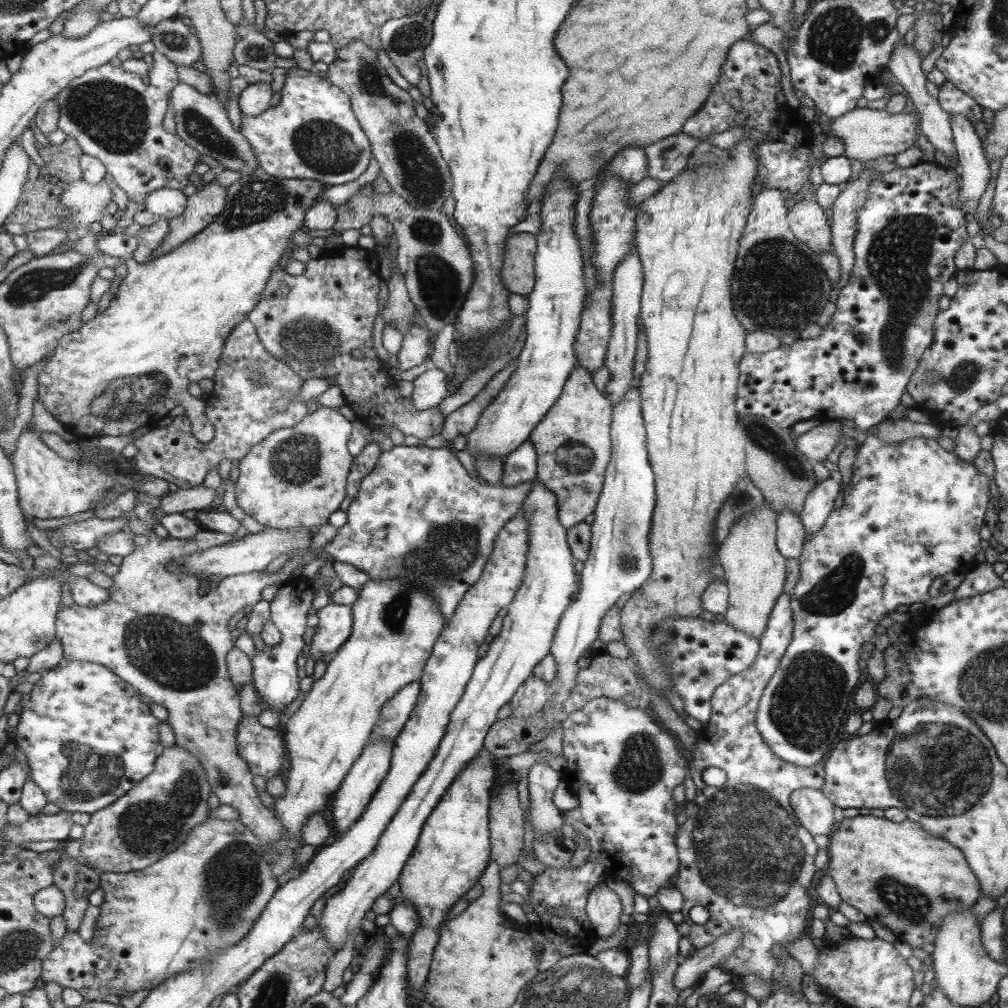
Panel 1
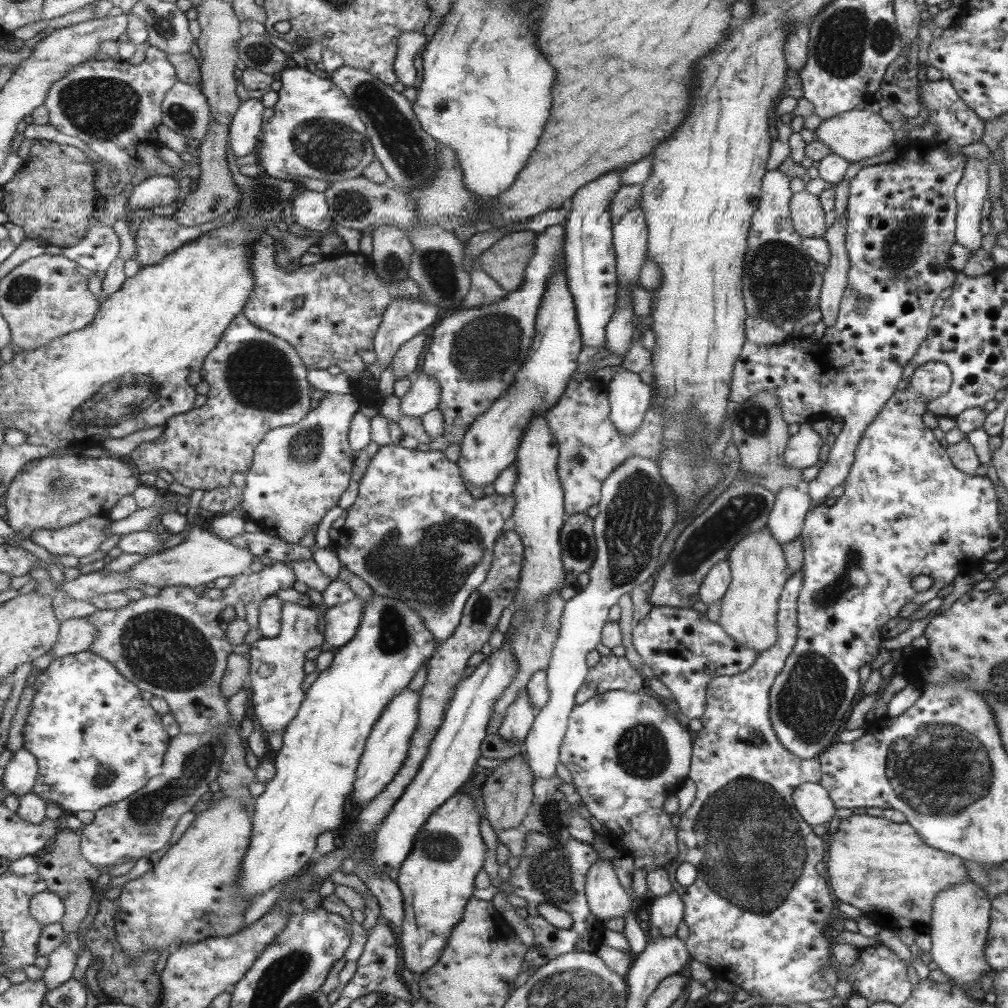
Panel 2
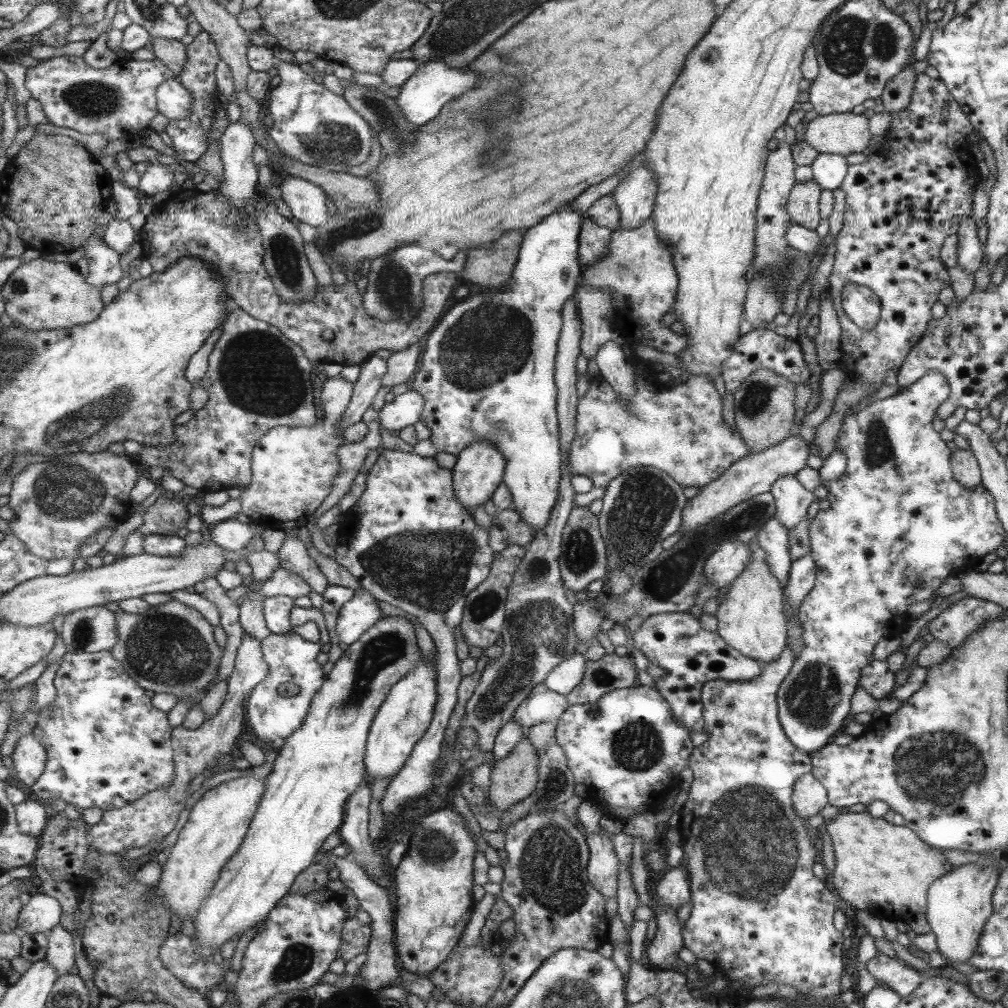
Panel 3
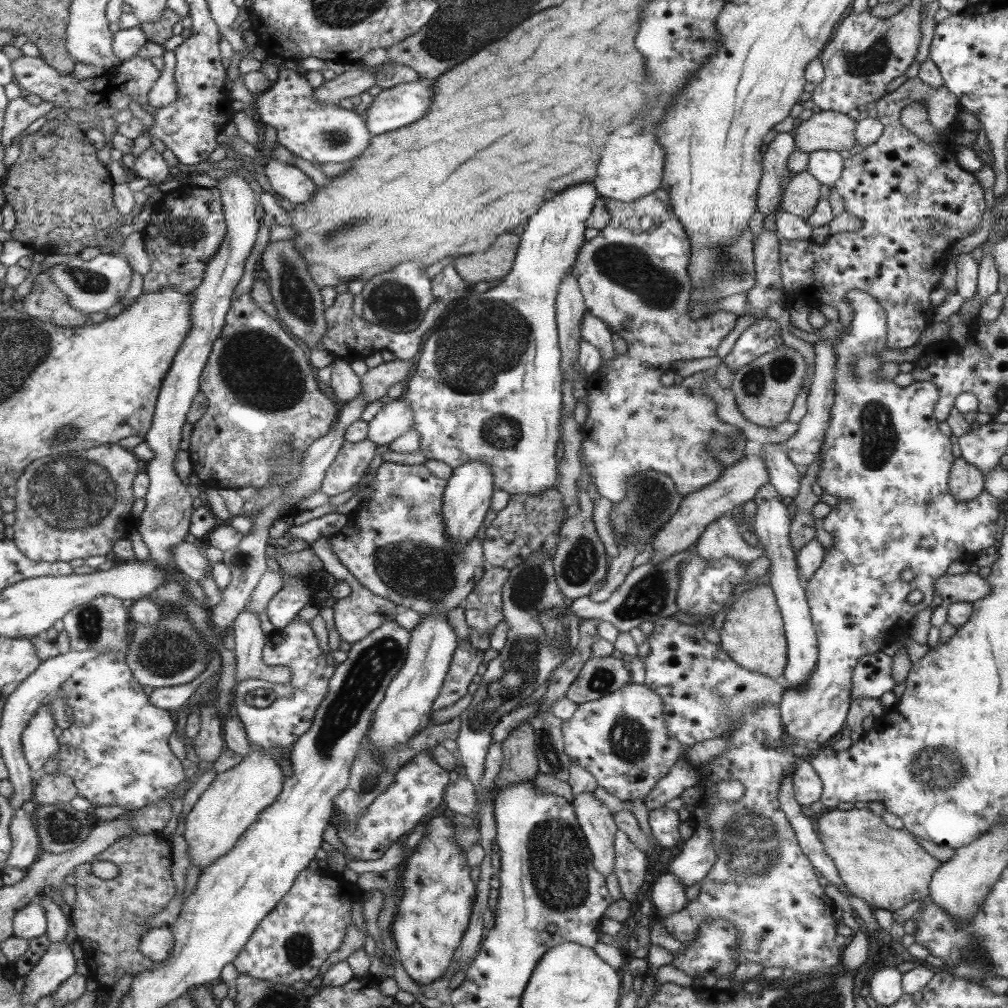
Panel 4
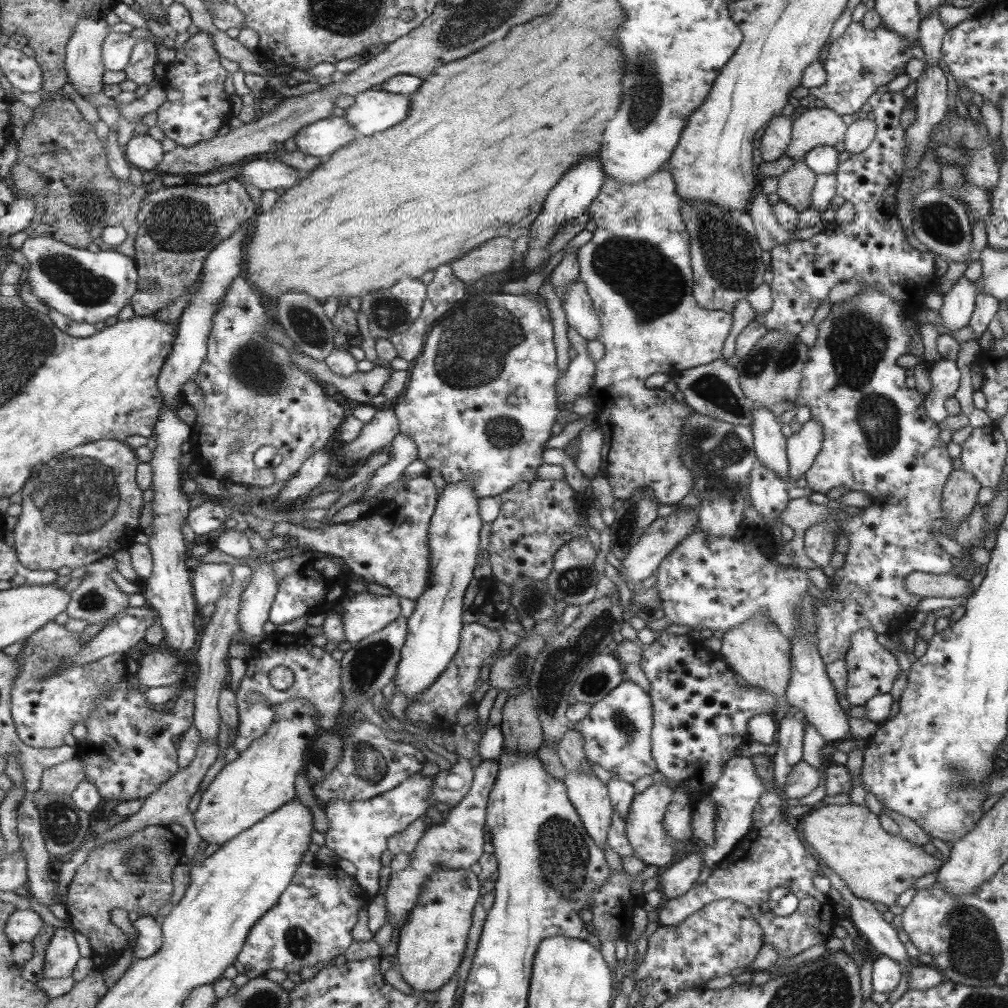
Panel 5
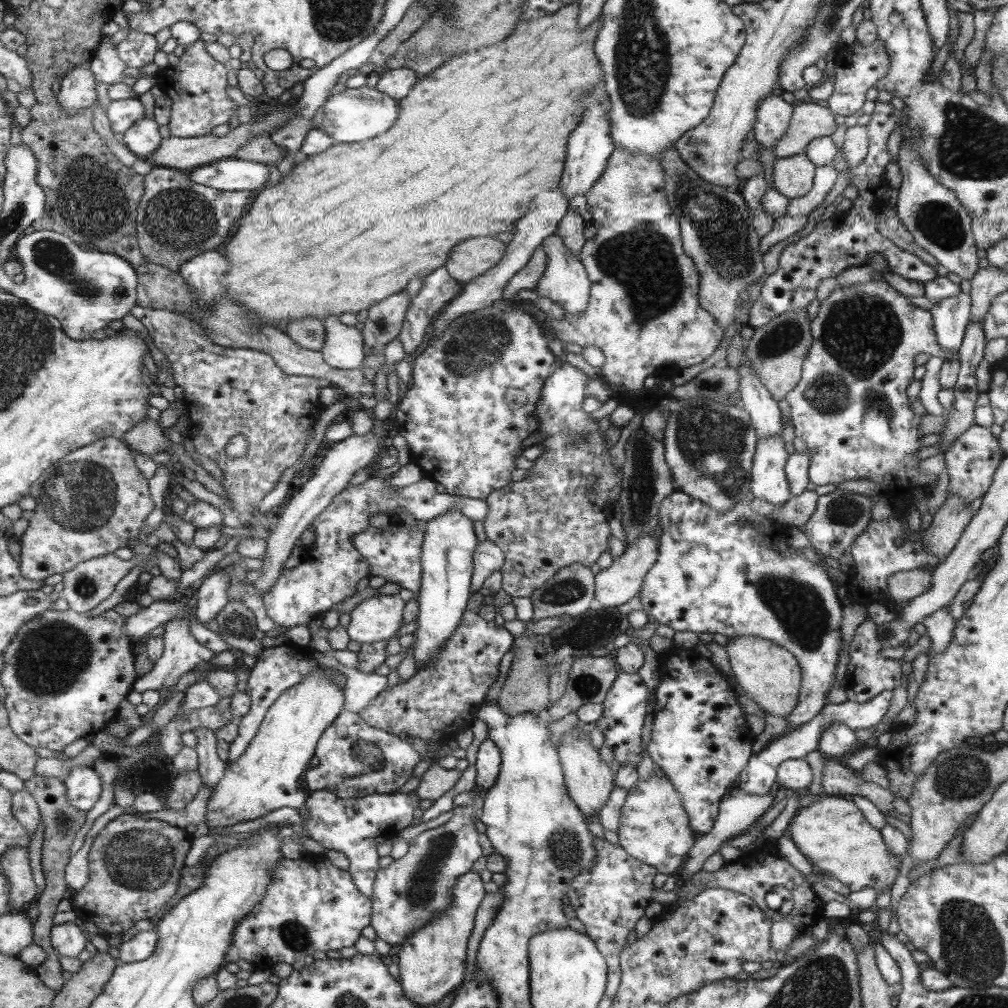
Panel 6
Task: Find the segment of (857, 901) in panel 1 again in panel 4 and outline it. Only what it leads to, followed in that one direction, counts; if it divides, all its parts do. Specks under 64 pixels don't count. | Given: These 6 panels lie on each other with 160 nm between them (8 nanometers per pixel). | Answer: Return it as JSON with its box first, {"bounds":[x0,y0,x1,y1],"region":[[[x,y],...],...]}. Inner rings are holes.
{"bounds":[816,808,941,913],"region":[[[868,808],[830,809],[817,819],[816,831],[824,851],[834,862],[846,892],[864,900],[871,908],[883,908],[892,913],[913,900],[921,900],[928,895],[928,884],[932,880],[932,874],[940,867],[941,862],[936,857],[929,856],[912,833],[905,828],[891,828],[879,815],[874,815]]]}

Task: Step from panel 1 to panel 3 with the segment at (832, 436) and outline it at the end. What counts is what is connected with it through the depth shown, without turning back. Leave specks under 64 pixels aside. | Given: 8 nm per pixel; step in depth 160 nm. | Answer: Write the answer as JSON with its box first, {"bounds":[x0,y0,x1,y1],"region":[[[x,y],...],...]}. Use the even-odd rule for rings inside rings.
{"bounds":[680,435,809,533],"region":[[[790,435],[780,444],[766,448],[761,452],[747,454],[736,460],[723,475],[719,475],[711,483],[702,486],[694,497],[687,500],[680,523],[680,526],[684,528],[683,533],[691,529],[696,530],[700,524],[707,523],[715,515],[720,515],[721,512],[727,511],[728,508],[734,507],[752,496],[770,493],[772,484],[781,476],[794,476],[797,471],[806,467],[805,460],[809,456],[808,445],[799,436]]]}

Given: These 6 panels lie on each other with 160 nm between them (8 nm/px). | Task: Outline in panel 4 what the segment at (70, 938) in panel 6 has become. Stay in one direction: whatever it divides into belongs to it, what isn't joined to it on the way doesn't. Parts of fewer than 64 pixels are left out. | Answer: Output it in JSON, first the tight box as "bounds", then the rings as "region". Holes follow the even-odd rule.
{"bounds":[24,941,77,1004],"region":[[[64,941],[53,943],[40,963],[25,976],[24,1004],[37,1004],[41,998],[56,993],[75,972],[77,959],[73,950]]]}

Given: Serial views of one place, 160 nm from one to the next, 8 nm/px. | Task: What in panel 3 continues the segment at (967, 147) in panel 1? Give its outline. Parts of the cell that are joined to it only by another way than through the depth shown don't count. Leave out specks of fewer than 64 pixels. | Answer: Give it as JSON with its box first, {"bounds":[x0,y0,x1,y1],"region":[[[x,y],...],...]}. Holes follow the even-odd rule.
{"bounds":[957,213,984,273],"region":[[[971,213],[964,214],[959,218],[957,226],[957,266],[967,273],[973,273],[981,264],[984,248],[977,238],[977,230]]]}

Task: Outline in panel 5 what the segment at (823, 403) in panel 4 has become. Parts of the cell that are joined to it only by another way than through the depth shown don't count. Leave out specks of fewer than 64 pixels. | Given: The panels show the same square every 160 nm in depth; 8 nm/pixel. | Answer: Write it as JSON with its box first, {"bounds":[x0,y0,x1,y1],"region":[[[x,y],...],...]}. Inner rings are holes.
{"bounds":[787,419,823,482],"region":[[[808,419],[787,440],[788,482],[795,482],[813,464],[823,443],[823,427],[819,421]]]}

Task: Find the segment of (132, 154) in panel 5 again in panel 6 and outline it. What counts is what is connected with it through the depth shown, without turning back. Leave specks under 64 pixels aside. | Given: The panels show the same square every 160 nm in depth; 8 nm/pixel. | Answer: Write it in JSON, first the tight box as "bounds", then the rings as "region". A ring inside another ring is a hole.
{"bounds":[122,116,163,161],"region":[[[144,116],[122,137],[122,142],[138,159],[149,161],[154,152],[161,148],[163,138],[159,132],[159,124],[154,119]]]}

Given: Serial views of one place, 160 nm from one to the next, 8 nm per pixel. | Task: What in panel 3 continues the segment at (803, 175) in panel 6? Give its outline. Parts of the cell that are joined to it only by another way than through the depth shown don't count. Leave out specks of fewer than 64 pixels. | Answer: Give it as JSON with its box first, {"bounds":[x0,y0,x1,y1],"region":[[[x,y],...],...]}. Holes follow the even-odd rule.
{"bounds":[787,179,820,231],"region":[[[812,179],[793,186],[787,203],[791,224],[815,231],[820,220],[818,209],[820,193],[820,186]]]}

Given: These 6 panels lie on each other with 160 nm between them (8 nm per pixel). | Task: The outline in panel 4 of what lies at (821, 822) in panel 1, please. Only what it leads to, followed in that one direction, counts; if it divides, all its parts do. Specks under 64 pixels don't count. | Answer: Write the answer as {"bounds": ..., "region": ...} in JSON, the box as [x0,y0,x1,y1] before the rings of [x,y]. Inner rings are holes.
{"bounds":[792,758,823,806],"region":[[[807,758],[798,759],[792,773],[792,790],[796,801],[801,806],[817,802],[823,794],[823,785]]]}

